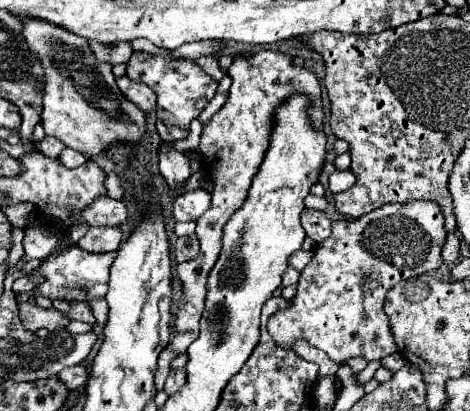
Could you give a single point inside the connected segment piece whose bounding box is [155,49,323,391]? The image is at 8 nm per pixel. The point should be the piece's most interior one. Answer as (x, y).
(232, 146)

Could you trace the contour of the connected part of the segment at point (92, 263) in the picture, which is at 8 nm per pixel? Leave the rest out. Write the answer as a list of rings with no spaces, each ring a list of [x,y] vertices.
[[[69,245],[63,249],[57,257],[49,255],[43,259],[43,265],[33,273],[33,275],[43,275],[45,283],[41,283],[33,295],[39,297],[49,297],[49,299],[65,299],[65,301],[85,301],[89,303],[95,297],[105,297],[107,295],[107,283],[109,283],[109,269],[115,259],[115,253],[89,253],[79,249],[77,245]]]

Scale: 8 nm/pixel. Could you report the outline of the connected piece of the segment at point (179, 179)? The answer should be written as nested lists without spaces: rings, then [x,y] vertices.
[[[171,145],[163,147],[159,151],[159,171],[165,177],[167,185],[171,187],[171,195],[179,195],[185,181],[191,177],[191,167],[189,167],[189,159],[185,155],[181,155],[179,151],[175,151]]]

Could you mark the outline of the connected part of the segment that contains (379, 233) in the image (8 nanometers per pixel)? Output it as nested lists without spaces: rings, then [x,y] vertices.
[[[411,201],[403,205],[391,203],[353,221],[335,221],[331,237],[315,245],[315,257],[301,271],[297,295],[291,299],[291,307],[271,315],[271,319],[267,321],[269,335],[273,337],[275,345],[287,349],[293,349],[293,343],[303,339],[309,345],[325,351],[329,359],[339,365],[351,357],[365,357],[367,361],[373,361],[395,353],[395,339],[391,335],[389,319],[383,311],[385,295],[393,285],[403,279],[439,269],[445,237],[447,233],[443,225],[443,215],[439,207],[431,201]]]

